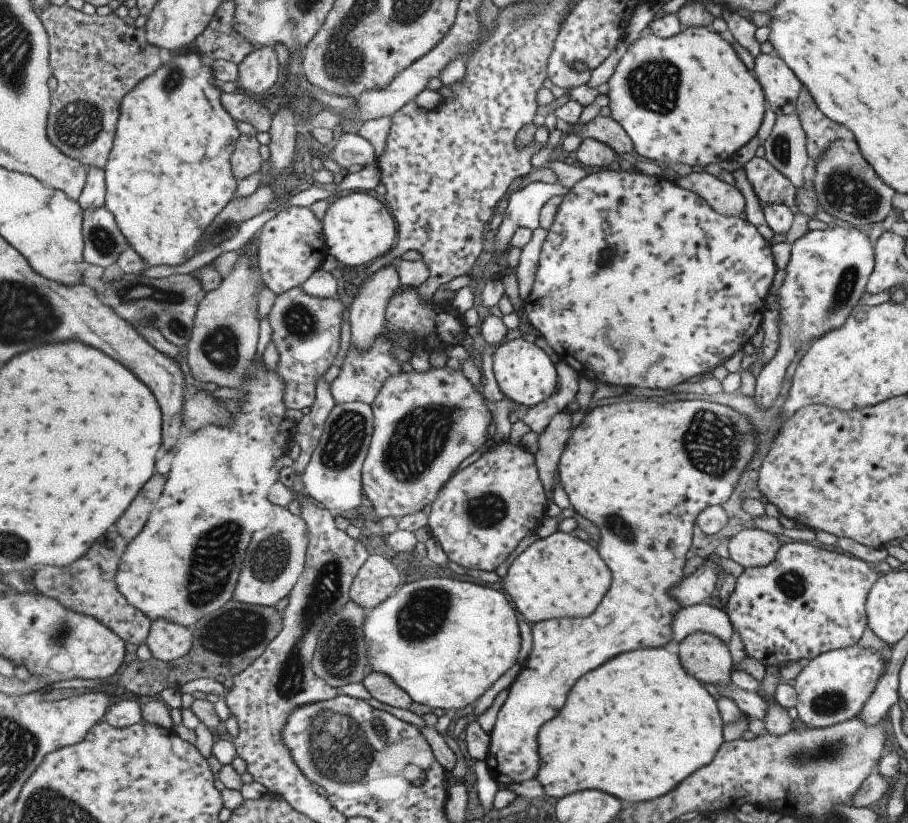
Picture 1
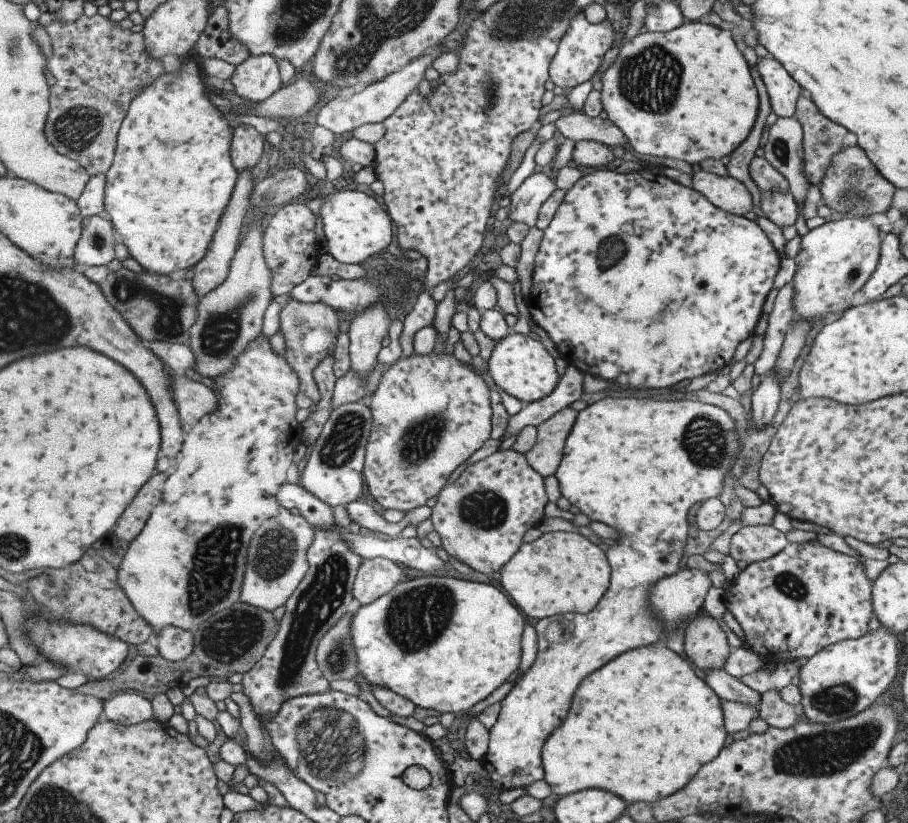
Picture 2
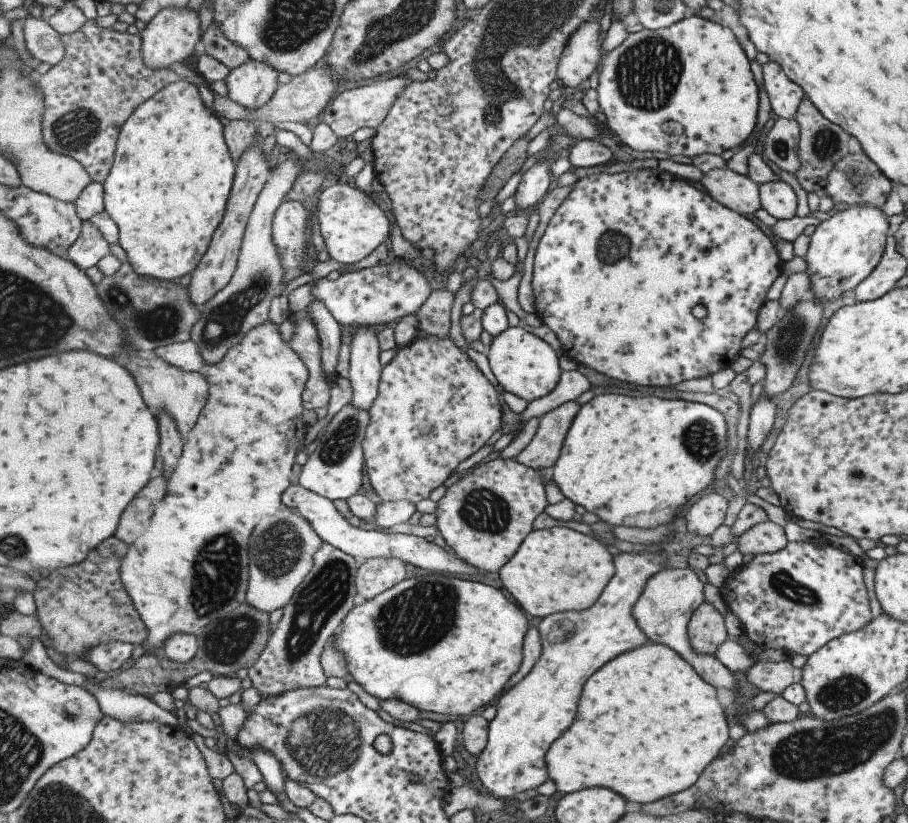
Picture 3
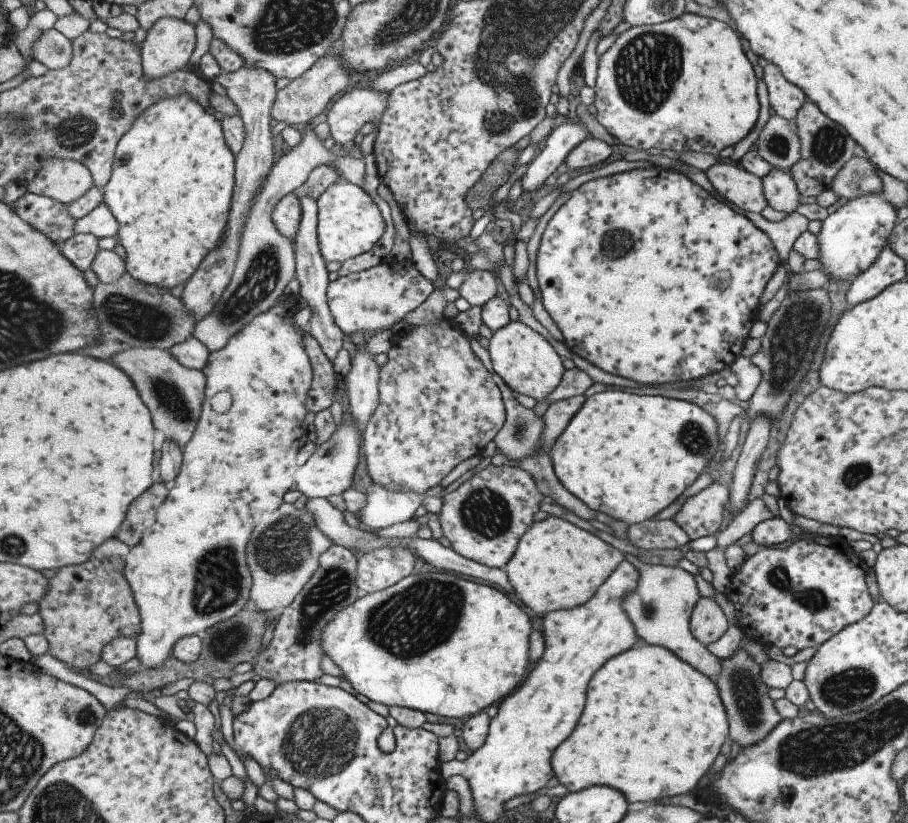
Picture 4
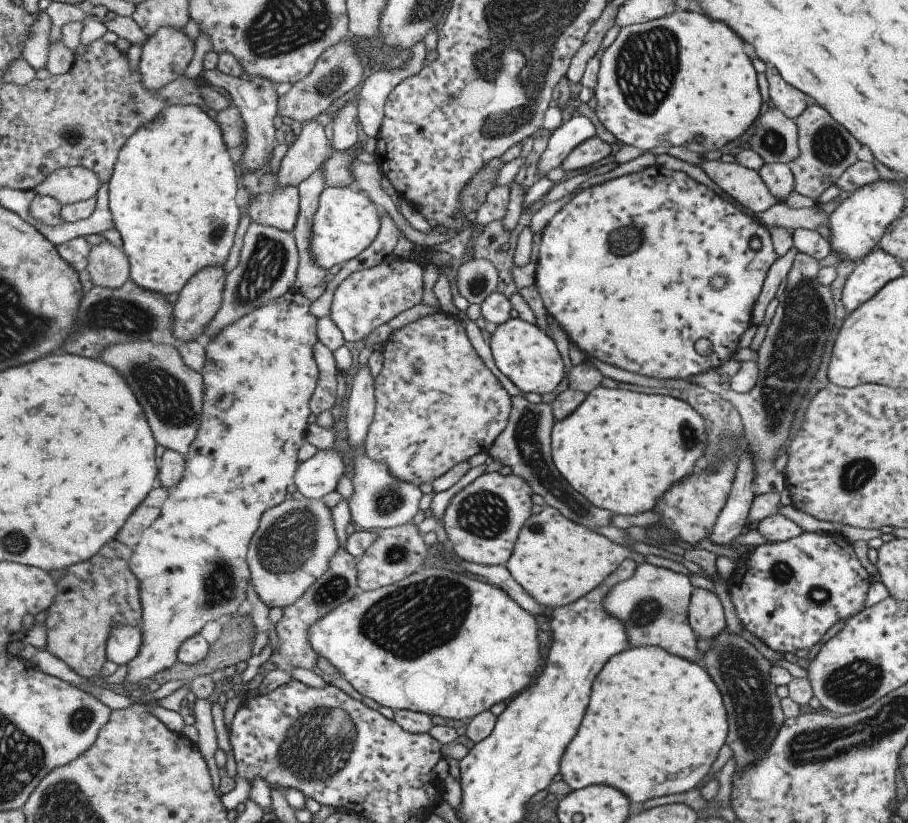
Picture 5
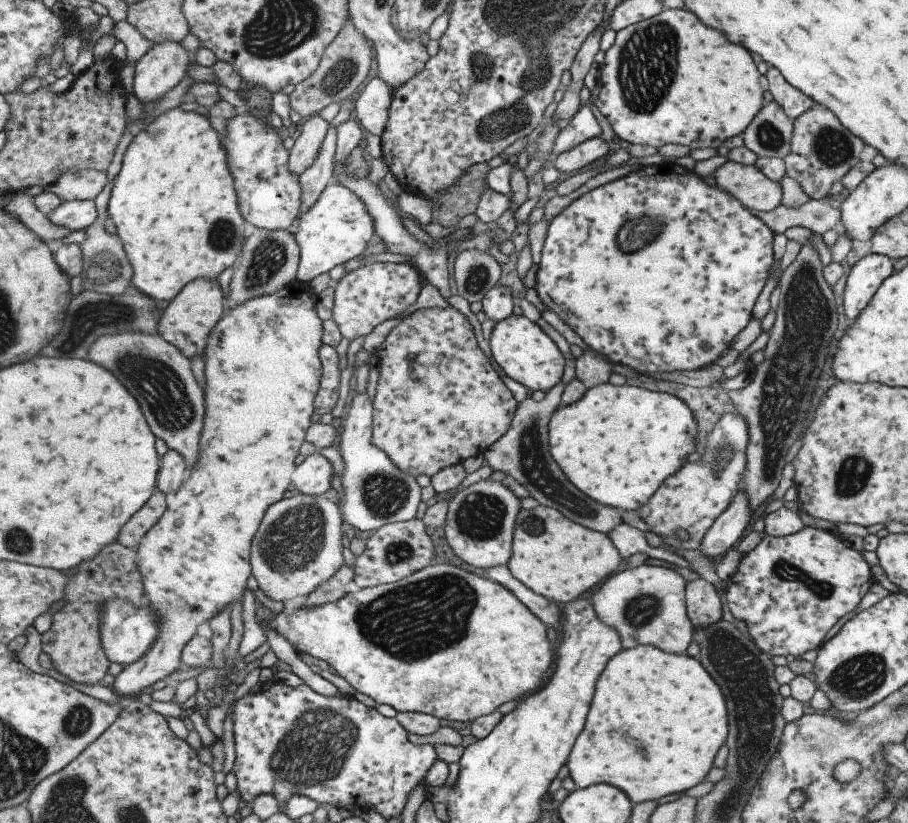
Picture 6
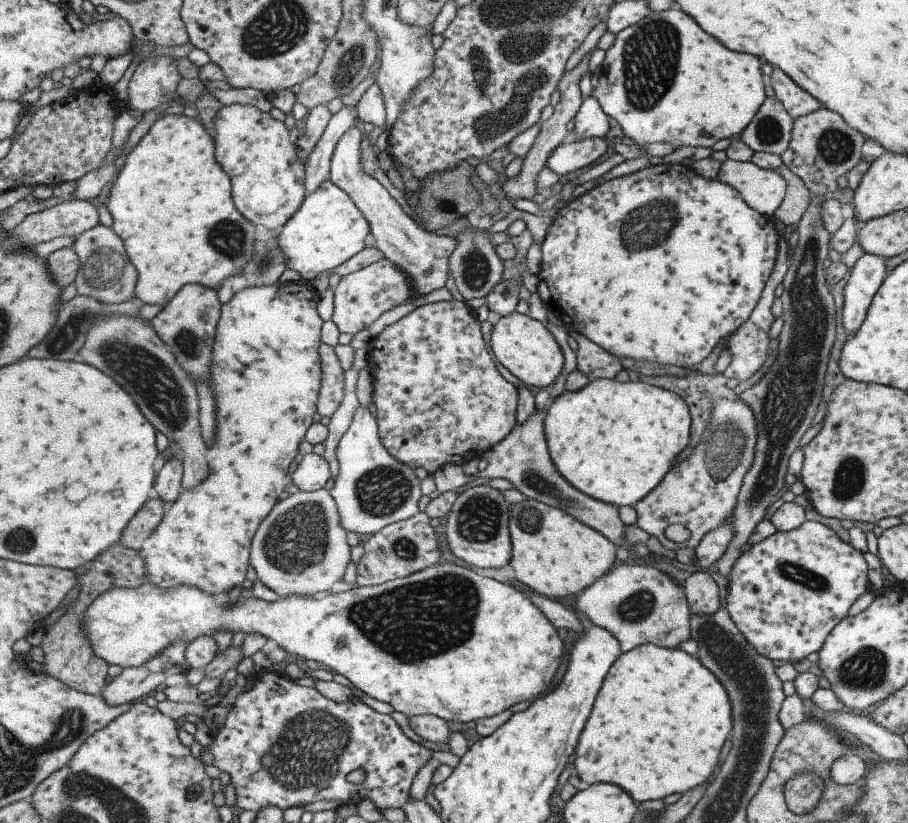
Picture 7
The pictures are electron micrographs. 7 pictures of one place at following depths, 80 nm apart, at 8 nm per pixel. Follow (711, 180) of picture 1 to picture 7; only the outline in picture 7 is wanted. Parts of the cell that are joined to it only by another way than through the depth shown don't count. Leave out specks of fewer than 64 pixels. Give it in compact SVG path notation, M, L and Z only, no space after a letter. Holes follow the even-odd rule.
M725 159L714 177L733 187L749 208L771 217L784 197L786 182L778 172L765 170L747 162Z

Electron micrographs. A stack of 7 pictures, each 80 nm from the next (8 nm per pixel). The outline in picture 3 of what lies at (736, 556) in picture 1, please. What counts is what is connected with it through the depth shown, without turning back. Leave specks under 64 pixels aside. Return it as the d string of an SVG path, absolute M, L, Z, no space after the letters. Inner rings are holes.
M765 521L748 528L736 538L736 549L749 556L771 554L781 550L788 542L784 528Z

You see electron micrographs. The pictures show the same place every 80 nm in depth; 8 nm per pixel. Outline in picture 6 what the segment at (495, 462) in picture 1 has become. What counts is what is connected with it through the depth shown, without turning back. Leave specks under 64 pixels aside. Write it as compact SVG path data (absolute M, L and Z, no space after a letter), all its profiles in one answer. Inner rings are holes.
M483 479L452 496L446 506L443 536L453 554L473 566L484 570L505 565L512 553L514 522L521 509L519 499L501 481Z

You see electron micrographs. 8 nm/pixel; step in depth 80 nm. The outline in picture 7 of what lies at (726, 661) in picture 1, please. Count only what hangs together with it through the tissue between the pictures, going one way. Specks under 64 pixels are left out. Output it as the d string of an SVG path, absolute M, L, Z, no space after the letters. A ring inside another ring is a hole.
M693 570L681 586L691 615L712 615L719 609L722 592L707 573Z

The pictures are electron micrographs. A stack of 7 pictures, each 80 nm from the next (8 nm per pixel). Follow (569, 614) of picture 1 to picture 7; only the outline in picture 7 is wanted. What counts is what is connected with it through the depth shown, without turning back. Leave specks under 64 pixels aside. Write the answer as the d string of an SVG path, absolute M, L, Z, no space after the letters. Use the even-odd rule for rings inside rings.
M528 499L511 504L508 518L511 543L509 566L525 588L547 598L579 594L604 575L616 559L616 546L591 527L562 510Z

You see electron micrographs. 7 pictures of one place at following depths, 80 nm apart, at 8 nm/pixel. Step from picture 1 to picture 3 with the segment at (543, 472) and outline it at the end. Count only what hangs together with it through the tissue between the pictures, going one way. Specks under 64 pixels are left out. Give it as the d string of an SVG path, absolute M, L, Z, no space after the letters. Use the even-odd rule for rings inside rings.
M575 401L566 402L539 417L536 433L515 460L533 470L549 472L560 455L562 440L579 407Z

